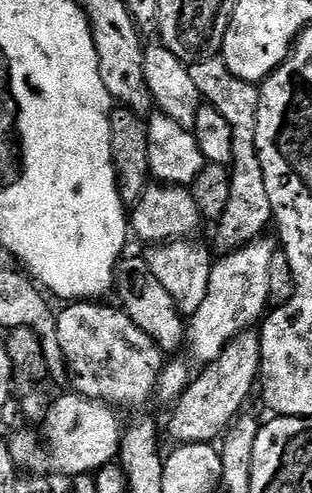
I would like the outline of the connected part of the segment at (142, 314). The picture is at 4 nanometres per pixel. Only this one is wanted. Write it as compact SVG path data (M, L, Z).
M127 255L118 261L118 270L116 273L116 293L118 292L117 303L122 311L148 334L159 346L163 353L174 354L178 347L185 345L188 340L188 324L181 312L179 312L176 302L172 302L172 294L164 290L163 284L156 279L156 274L148 270L148 262L145 255L138 256Z

